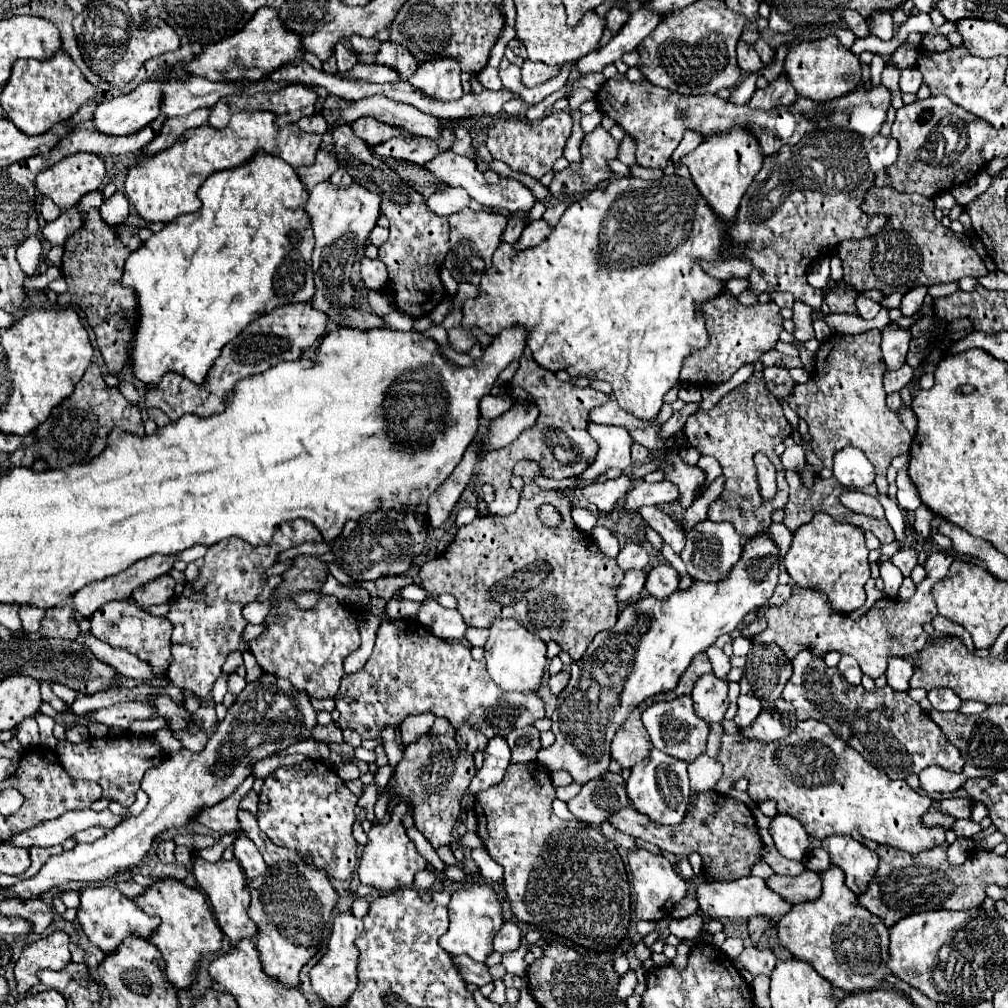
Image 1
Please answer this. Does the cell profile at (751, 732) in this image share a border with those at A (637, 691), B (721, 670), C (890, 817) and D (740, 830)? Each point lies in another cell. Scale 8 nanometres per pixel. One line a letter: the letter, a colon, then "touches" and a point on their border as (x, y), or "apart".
A: apart
B: apart
C: touches (769, 742)
D: apart

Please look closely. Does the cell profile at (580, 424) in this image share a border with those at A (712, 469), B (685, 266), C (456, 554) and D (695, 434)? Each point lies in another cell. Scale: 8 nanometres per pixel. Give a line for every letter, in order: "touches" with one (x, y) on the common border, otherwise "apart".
A: apart
B: touches (543, 367)
C: touches (529, 460)
D: apart

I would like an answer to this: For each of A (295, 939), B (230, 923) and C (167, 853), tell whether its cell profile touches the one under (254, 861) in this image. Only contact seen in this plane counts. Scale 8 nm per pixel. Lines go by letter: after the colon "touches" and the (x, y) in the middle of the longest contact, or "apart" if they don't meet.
A: touches (259, 876)
B: touches (242, 868)
C: apart

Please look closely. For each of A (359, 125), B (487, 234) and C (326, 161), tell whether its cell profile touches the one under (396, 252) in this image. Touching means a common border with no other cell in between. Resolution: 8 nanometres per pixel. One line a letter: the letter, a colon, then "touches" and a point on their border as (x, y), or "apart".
A: touches (358, 138)
B: touches (448, 243)
C: touches (336, 159)

